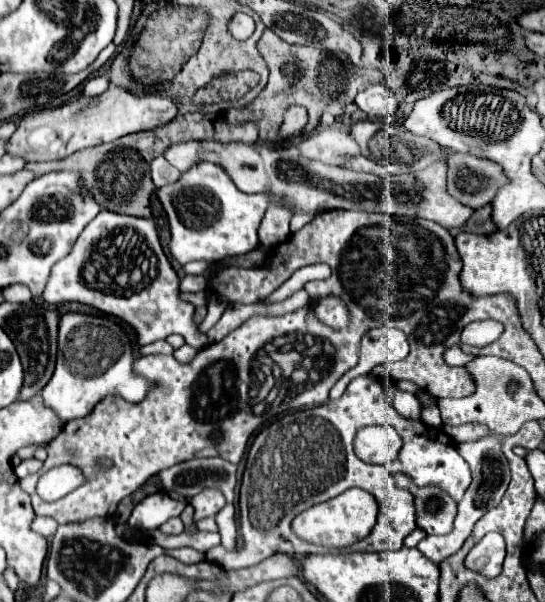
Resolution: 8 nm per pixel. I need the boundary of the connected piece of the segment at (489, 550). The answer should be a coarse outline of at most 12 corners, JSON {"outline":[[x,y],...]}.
{"outline":[[488,533],[466,555],[464,567],[486,579],[500,575],[504,537]]}

